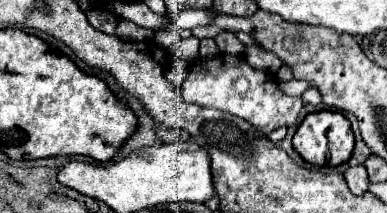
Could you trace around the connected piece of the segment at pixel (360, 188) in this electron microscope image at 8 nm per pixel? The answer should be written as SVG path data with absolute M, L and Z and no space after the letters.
M352 166L344 172L346 184L354 196L362 196L368 190L368 174L364 166Z

